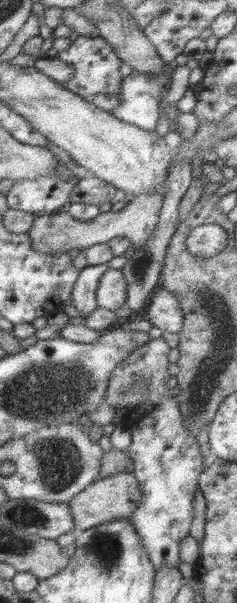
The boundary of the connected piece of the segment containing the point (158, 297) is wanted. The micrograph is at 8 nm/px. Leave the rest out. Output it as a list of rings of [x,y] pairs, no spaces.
[[[162,286],[155,289],[155,294],[149,303],[147,317],[155,327],[163,332],[178,333],[184,324],[184,313],[179,301],[172,293]]]

